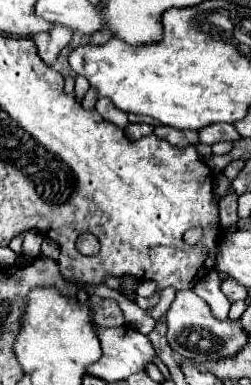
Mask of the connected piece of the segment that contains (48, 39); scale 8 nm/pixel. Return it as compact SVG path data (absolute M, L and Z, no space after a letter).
M54 24L52 32L48 34L36 34L34 36L34 42L36 42L36 48L38 48L38 56L44 60L44 64L52 66L60 54L60 50L64 46L68 46L68 42L72 40L72 30L62 26L62 24Z

